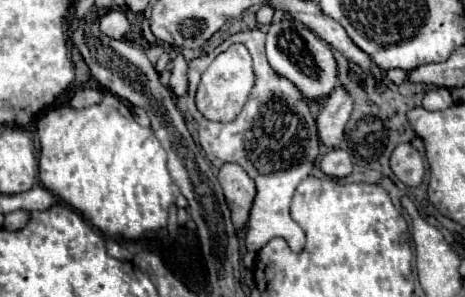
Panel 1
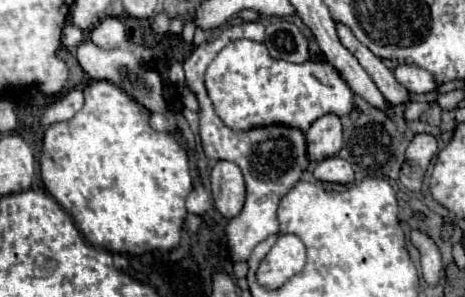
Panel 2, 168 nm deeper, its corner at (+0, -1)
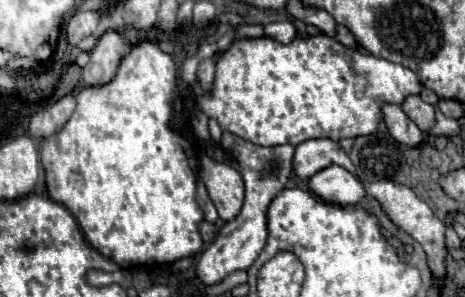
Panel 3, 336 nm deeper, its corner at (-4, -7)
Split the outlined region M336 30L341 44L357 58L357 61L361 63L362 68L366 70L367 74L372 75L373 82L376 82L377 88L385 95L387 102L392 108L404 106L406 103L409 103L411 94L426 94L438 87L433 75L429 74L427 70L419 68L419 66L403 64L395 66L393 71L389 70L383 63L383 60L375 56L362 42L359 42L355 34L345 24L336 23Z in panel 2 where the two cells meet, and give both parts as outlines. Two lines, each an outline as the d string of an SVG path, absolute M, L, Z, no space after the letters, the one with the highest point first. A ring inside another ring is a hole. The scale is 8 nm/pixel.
M336 23L336 30L341 44L357 58L367 74L372 75L373 82L376 82L377 88L385 95L392 108L404 106L410 102L411 94L409 90L406 90L405 86L397 82L394 74L381 58L375 56L367 46L359 42L355 34L345 24Z
M403 64L393 68L392 73L399 84L405 86L410 94L426 94L435 90L438 85L432 74L419 66Z

